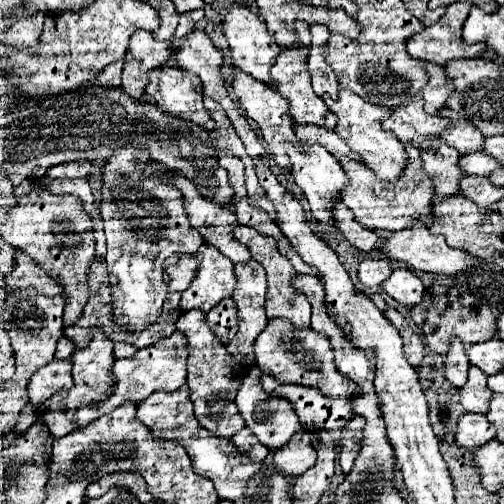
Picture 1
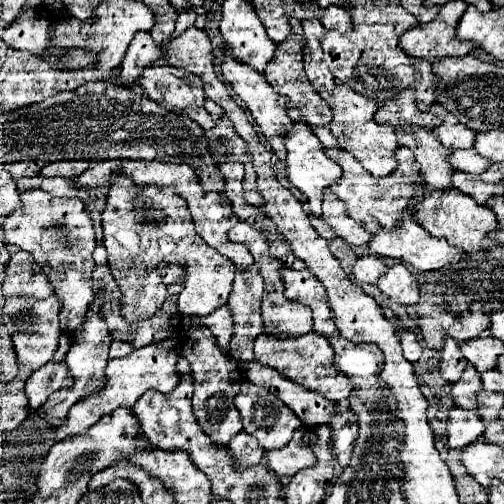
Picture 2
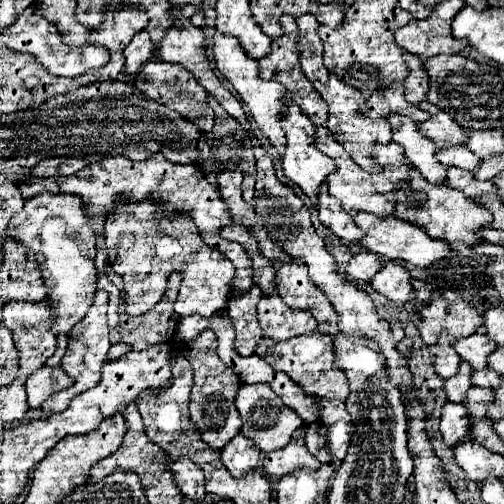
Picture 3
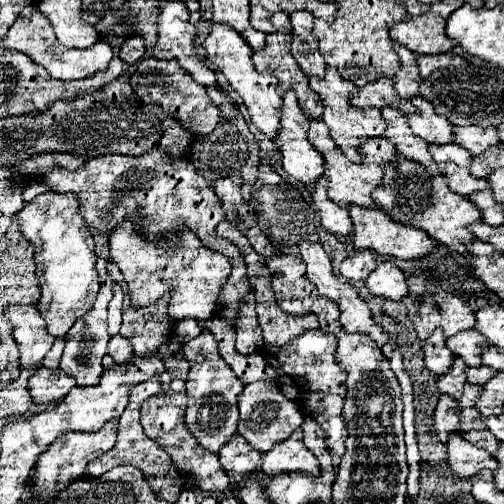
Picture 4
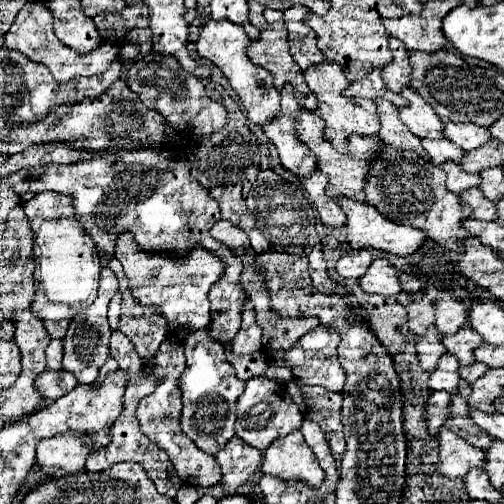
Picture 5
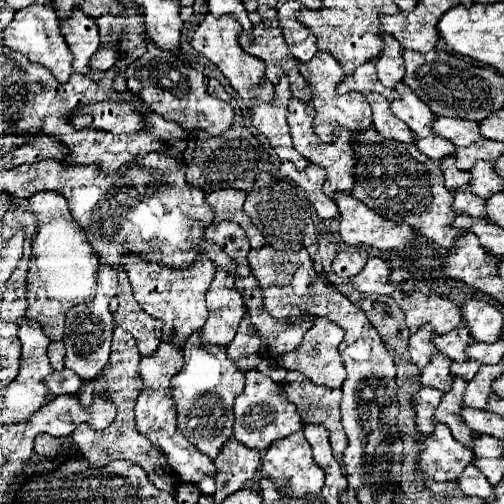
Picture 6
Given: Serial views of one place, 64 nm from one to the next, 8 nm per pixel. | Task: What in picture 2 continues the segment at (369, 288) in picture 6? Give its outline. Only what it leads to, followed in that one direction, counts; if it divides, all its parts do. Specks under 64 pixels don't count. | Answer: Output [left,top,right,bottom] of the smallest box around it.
[376,264,418,304]

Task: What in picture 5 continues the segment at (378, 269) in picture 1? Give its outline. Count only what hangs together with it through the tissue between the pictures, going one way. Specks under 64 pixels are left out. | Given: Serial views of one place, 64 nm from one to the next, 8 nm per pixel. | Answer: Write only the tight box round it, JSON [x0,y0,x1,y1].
[336,250,372,278]

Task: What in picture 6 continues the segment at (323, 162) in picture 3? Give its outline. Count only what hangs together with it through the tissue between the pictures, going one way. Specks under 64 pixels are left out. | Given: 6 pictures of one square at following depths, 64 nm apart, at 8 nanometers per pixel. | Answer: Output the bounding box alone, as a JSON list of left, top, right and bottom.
[250,76,308,170]

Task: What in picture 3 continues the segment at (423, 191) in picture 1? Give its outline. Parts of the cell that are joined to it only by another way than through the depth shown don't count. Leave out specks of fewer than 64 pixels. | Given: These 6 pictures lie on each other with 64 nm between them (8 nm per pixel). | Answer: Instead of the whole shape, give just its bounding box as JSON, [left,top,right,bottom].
[314,126,410,216]

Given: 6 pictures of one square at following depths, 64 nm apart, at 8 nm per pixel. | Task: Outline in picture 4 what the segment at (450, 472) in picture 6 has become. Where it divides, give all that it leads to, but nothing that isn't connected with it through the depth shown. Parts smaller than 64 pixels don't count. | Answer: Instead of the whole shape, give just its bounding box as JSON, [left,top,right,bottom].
[446,432,498,478]

